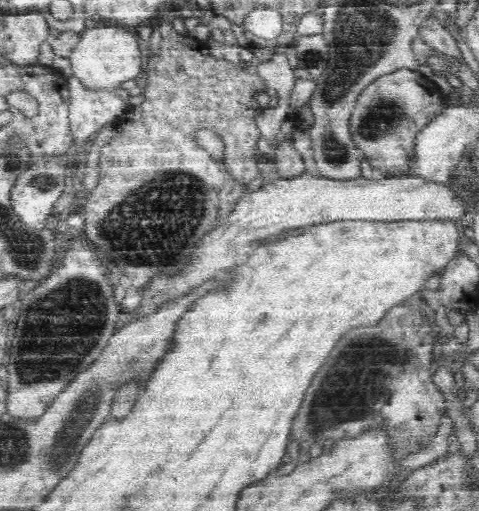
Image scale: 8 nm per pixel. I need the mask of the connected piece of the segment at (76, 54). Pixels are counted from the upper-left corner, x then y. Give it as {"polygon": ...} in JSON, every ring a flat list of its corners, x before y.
{"polygon":[[107,22,105,27,86,28,69,55,73,76,79,79,88,91,115,89,120,92,120,85,124,81,134,79,142,71,140,43,141,39,134,30,117,24]]}

